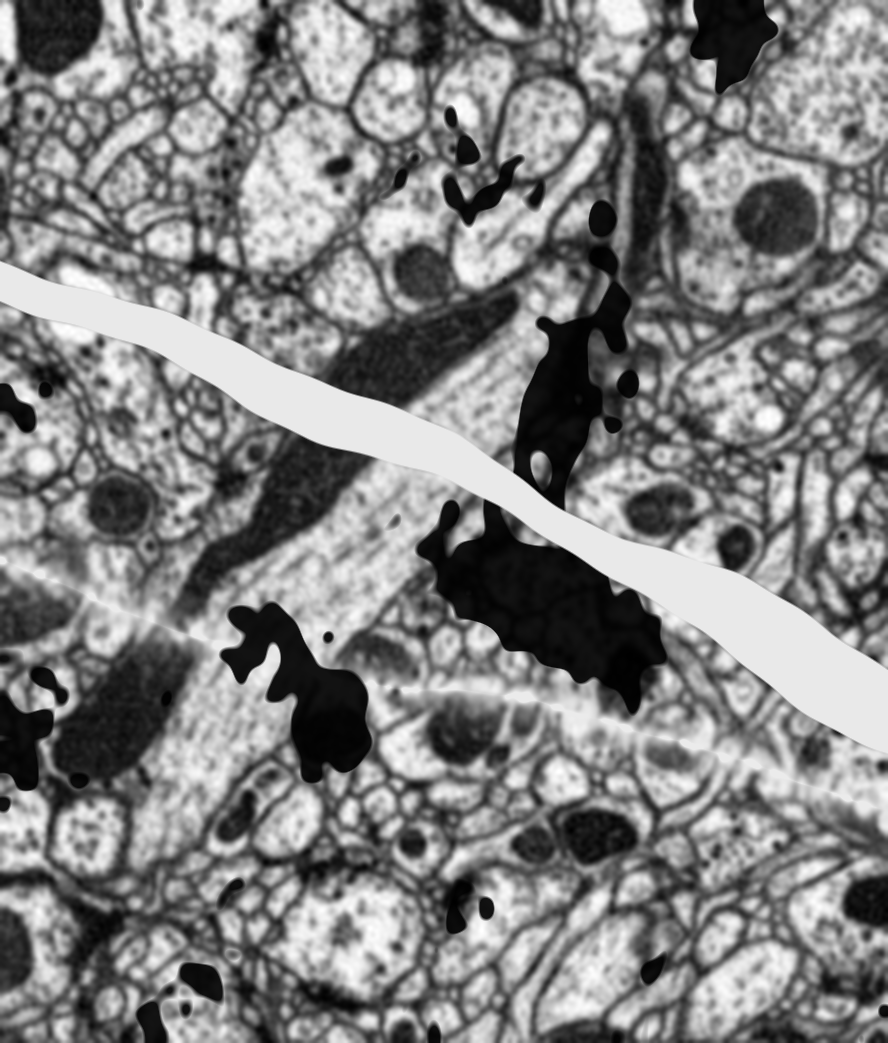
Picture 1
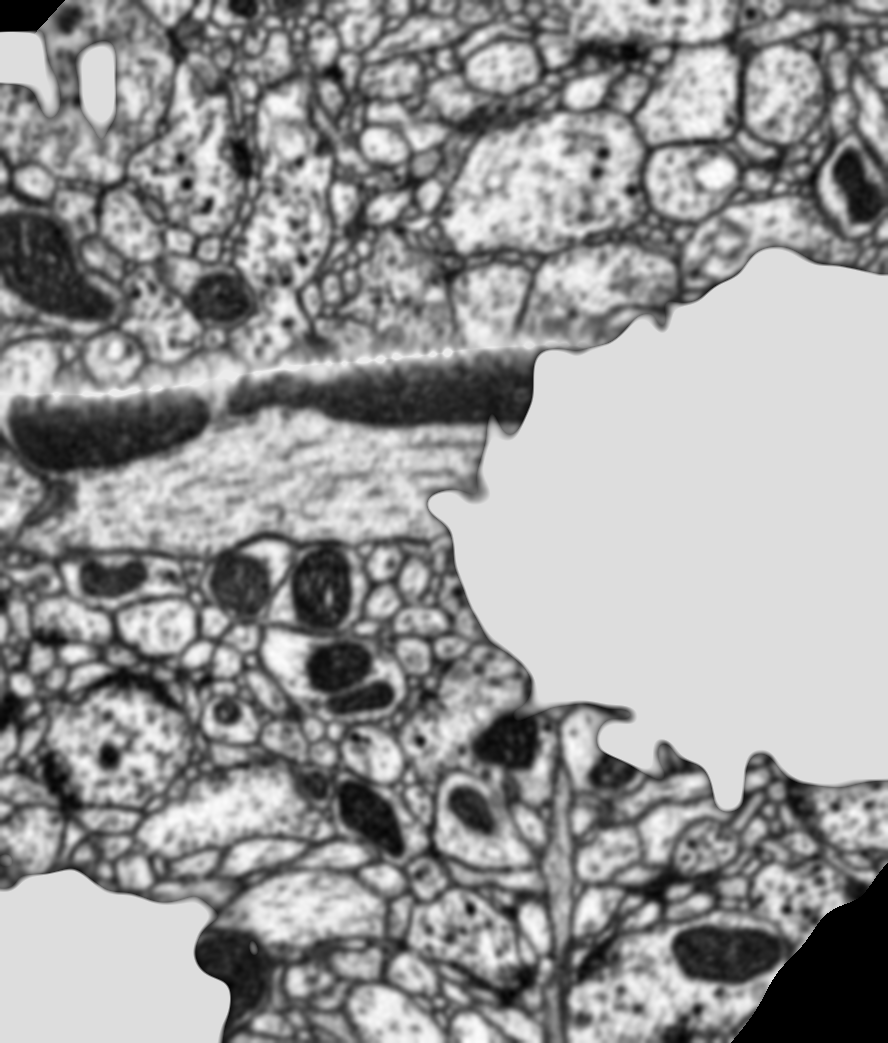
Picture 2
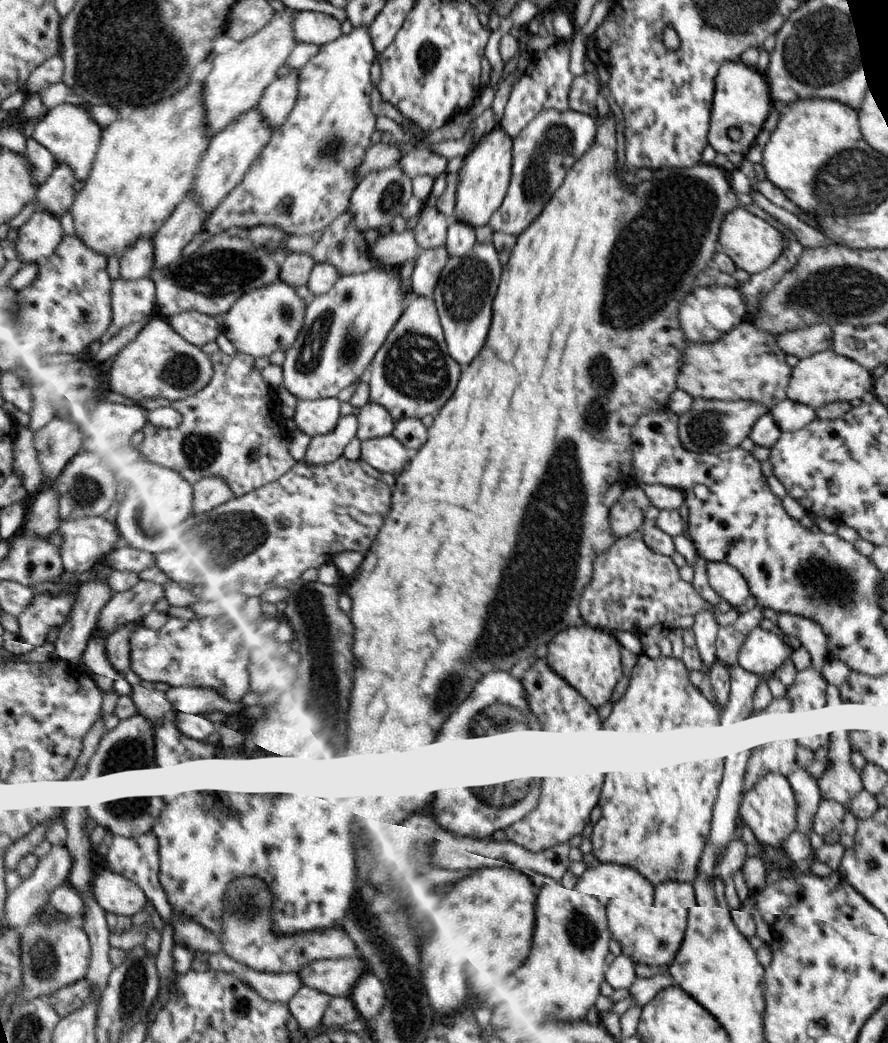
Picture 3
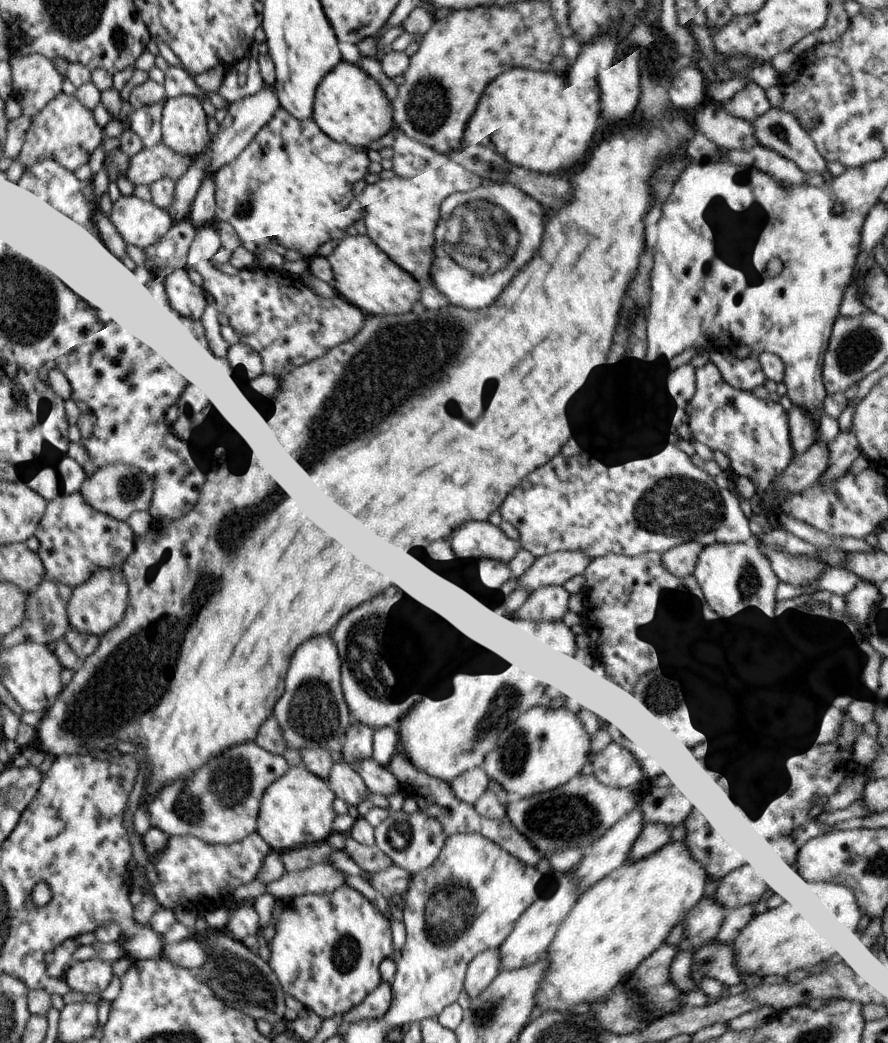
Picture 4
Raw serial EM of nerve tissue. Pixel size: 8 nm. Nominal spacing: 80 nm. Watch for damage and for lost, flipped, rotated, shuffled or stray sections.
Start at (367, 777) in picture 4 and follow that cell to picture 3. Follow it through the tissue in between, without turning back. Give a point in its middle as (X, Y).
(400, 247)

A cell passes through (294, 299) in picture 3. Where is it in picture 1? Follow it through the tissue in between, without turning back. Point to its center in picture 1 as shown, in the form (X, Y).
(562, 781)

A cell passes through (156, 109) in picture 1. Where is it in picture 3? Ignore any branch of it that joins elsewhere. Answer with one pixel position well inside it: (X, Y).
(842, 778)

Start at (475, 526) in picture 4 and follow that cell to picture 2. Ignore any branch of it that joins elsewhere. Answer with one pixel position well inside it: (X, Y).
(414, 579)

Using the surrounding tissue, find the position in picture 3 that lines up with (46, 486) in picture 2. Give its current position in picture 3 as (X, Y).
(639, 161)

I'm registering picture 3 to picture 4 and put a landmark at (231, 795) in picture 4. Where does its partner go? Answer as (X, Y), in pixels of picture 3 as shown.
(537, 172)

